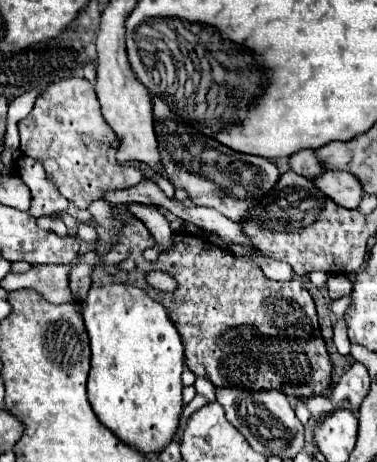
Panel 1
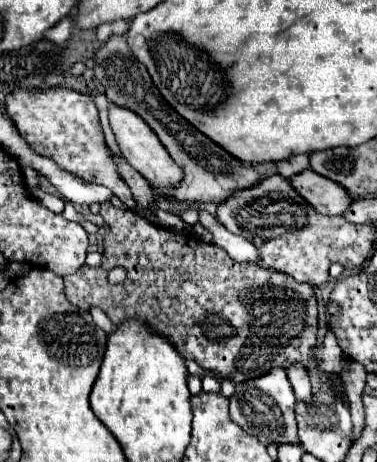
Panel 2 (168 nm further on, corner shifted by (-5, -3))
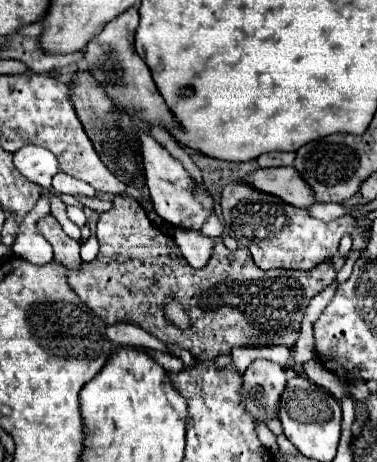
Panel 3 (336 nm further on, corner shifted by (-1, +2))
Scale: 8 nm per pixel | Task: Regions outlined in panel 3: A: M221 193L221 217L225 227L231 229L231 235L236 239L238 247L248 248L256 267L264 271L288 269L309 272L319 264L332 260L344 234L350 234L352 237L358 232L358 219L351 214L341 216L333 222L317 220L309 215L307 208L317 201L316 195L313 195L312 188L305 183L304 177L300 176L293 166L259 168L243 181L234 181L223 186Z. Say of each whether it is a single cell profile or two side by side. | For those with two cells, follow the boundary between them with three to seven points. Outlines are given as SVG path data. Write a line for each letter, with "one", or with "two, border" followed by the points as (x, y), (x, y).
A: two, border (243, 181), (250, 183), (258, 190), (273, 194), (287, 203), (306, 209)

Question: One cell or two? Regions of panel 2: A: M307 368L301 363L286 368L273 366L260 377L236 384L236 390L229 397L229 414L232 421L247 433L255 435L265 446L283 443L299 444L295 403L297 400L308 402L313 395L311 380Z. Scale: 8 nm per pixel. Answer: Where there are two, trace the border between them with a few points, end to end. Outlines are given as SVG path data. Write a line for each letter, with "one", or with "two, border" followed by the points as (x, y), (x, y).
A: two, border (285, 368), (286, 376), (297, 399)

